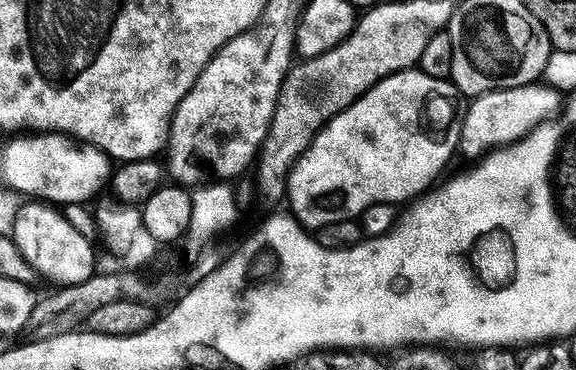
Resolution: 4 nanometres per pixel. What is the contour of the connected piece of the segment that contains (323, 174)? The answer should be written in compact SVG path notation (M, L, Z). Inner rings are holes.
M419 69L410 71L399 71L390 77L386 77L382 81L378 81L378 85L374 85L367 91L362 98L356 99L348 108L342 112L338 112L326 123L316 136L312 143L300 155L300 158L291 166L291 170L287 175L287 194L286 203L289 203L291 214L298 220L301 227L305 229L315 229L322 225L330 225L334 221L346 221L347 219L356 219L360 217L366 209L372 205L379 203L391 203L393 205L407 204L409 201L415 200L417 197L425 194L429 190L428 187L440 175L440 170L447 165L452 159L452 154L457 154L460 146L460 120L462 118L462 96L460 90L456 88L455 83L448 79L439 79L438 77L430 77L426 73L422 73Z

